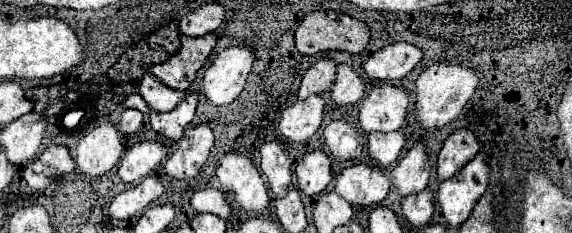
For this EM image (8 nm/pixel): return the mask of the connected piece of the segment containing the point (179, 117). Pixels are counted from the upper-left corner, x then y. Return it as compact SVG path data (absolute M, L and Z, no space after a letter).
M191 92L191 94L187 94L187 98L185 98L181 104L177 104L177 108L173 108L171 112L163 112L163 114L151 112L151 116L149 116L151 128L153 128L159 136L177 142L177 140L183 136L185 126L193 120L195 108L197 108L197 94Z

